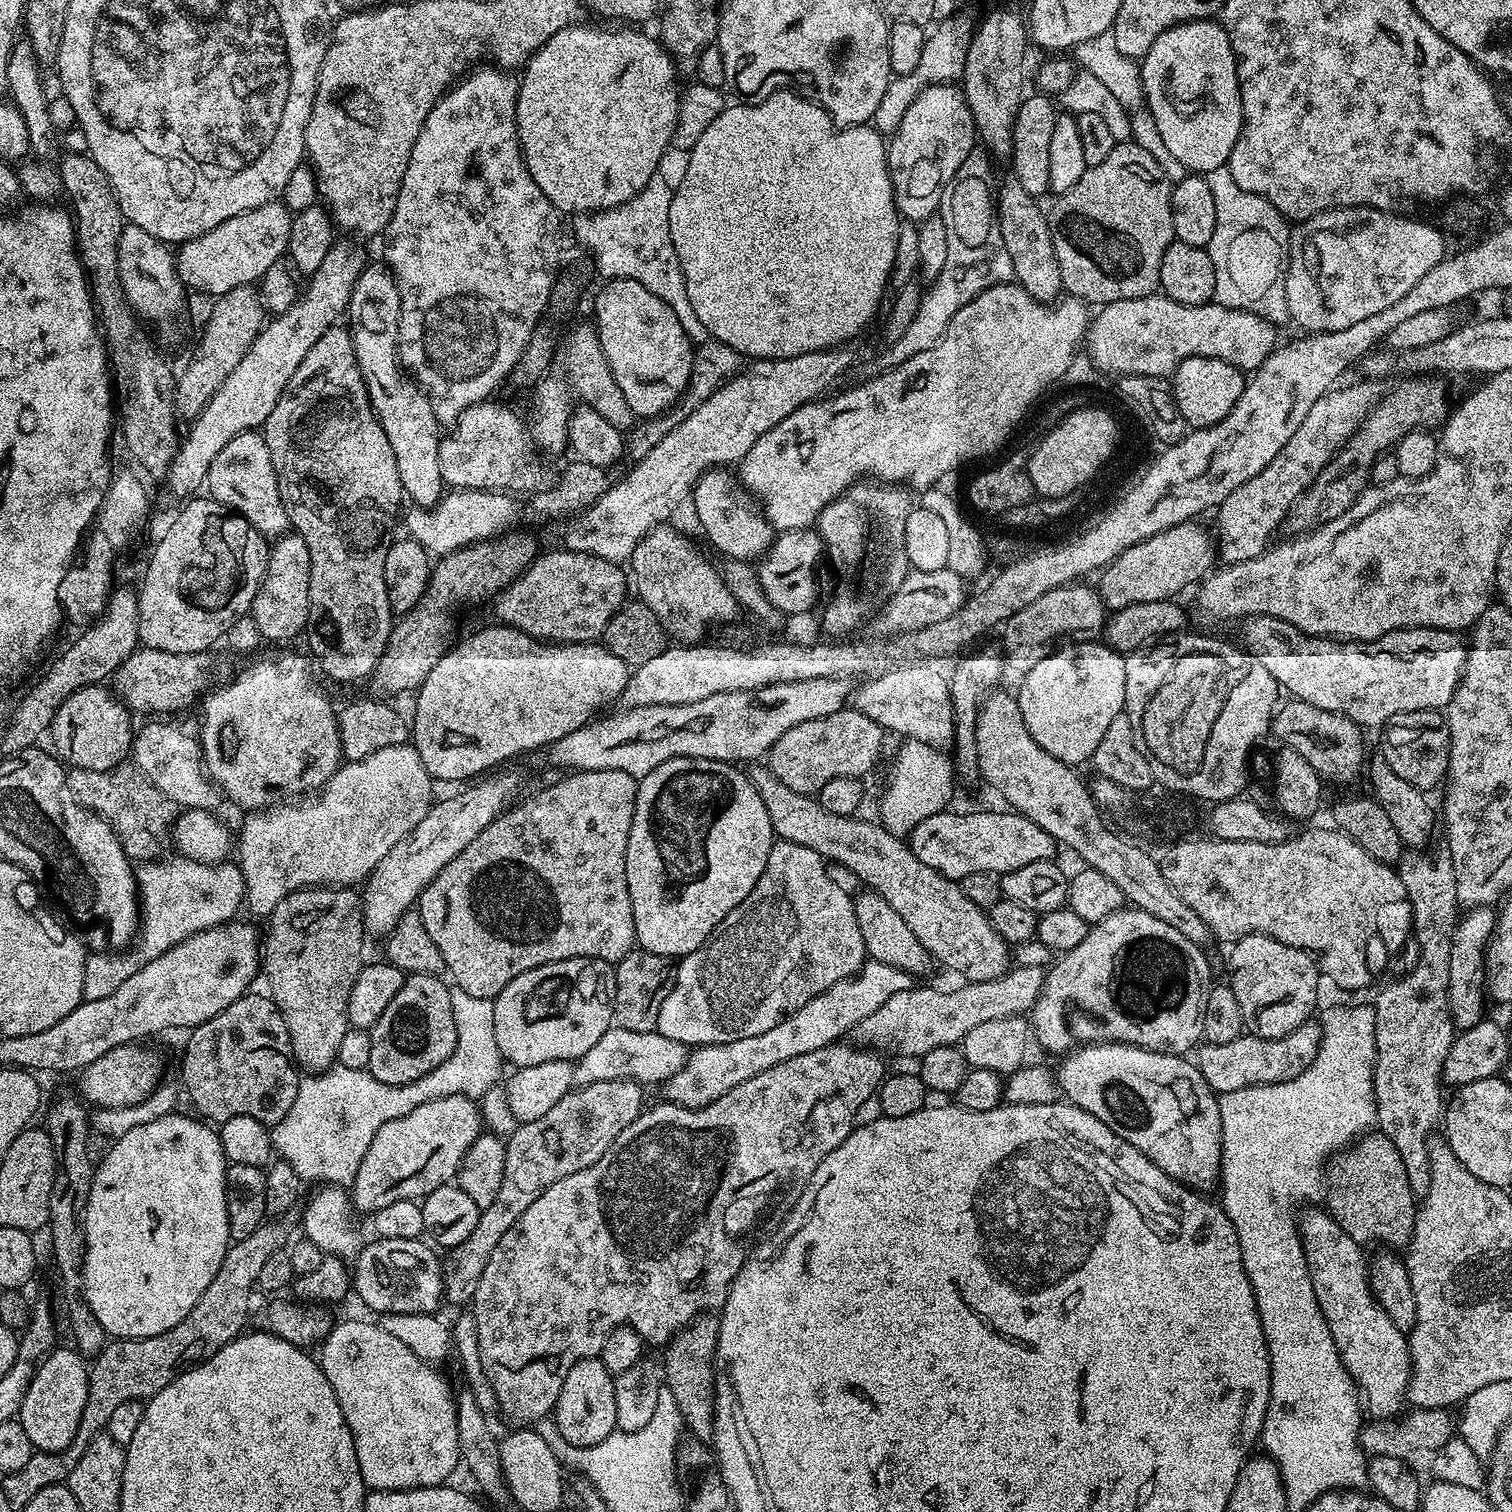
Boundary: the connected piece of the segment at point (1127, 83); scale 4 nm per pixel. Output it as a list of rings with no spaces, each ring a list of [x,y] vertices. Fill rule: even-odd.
[[[1106,31],[1101,36],[1095,36],[1086,42],[1077,44],[1074,49],[1074,60],[1083,71],[1094,74],[1094,78],[1098,78],[1098,82],[1104,83],[1110,89],[1110,94],[1114,94],[1114,98],[1118,98],[1118,102],[1122,102],[1122,110],[1126,110],[1126,114],[1130,118],[1132,140],[1138,146],[1142,146],[1142,150],[1146,150],[1146,154],[1150,154],[1150,158],[1154,158],[1158,162],[1158,166],[1162,166],[1168,179],[1175,182],[1185,175],[1186,171],[1182,163],[1166,150],[1165,143],[1159,137],[1154,114],[1151,113],[1147,98],[1144,96],[1141,65],[1135,60],[1126,58],[1126,54],[1122,54],[1118,50],[1118,46],[1114,46],[1111,31]]]

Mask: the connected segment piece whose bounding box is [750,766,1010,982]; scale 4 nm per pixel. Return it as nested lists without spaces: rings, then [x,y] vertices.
[[[767,766],[756,767],[760,768],[750,772],[750,779],[766,806],[766,814],[770,814],[772,831],[779,839],[798,842],[798,846],[810,846],[810,850],[824,857],[825,861],[849,868],[864,883],[864,886],[877,892],[882,898],[886,898],[886,902],[890,902],[890,906],[898,910],[902,922],[906,922],[906,926],[914,930],[914,938],[918,938],[918,942],[926,946],[926,950],[937,965],[945,964],[950,971],[965,976],[963,979],[968,982],[996,980],[1008,973],[1010,946],[1000,937],[998,930],[994,930],[994,926],[988,920],[987,911],[970,902],[966,894],[962,894],[957,881],[946,878],[938,870],[930,870],[926,862],[918,862],[911,847],[901,837],[886,831],[883,824],[879,822],[871,824],[870,821],[860,820],[861,818],[856,816],[830,814],[830,810],[826,810],[819,799],[813,798],[807,792],[790,790],[790,786],[782,786],[782,782],[778,782],[778,778]]]

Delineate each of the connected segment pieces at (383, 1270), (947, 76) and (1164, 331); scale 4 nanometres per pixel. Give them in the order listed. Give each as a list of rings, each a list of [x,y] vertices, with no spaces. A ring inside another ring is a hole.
[[[373,1239],[373,1244],[365,1243],[360,1251],[360,1255],[354,1260],[354,1271],[350,1280],[354,1285],[354,1292],[360,1295],[360,1300],[368,1308],[373,1308],[376,1314],[422,1314],[423,1312],[435,1313],[440,1300],[445,1299],[444,1294],[444,1269],[441,1257],[435,1256],[423,1239],[415,1240],[382,1240]]]
[[[960,14],[955,18],[939,21],[935,27],[936,29],[930,32],[925,39],[922,46],[922,59],[918,62],[918,66],[914,66],[914,70],[910,74],[896,76],[888,81],[886,94],[882,94],[882,102],[878,102],[878,110],[871,118],[871,123],[877,132],[881,134],[895,133],[906,110],[910,110],[910,106],[920,97],[923,88],[948,86],[963,77],[964,59],[974,31],[973,21],[968,21],[964,14]]]
[[[1163,294],[1105,304],[1091,317],[1086,337],[1088,356],[1104,372],[1171,377],[1186,358],[1201,356],[1226,362],[1251,374],[1276,351],[1277,325],[1265,316],[1215,302],[1186,306]]]

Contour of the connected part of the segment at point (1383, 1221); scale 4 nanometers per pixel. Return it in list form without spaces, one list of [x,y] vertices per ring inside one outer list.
[[[1379,1130],[1369,1131],[1367,1134],[1359,1137],[1347,1150],[1341,1151],[1339,1154],[1331,1157],[1330,1163],[1326,1168],[1326,1200],[1327,1196],[1328,1204],[1326,1203],[1326,1211],[1328,1215],[1338,1222],[1338,1226],[1342,1226],[1342,1230],[1346,1230],[1346,1234],[1350,1234],[1350,1238],[1354,1238],[1354,1242],[1358,1242],[1362,1246],[1380,1244],[1376,1246],[1383,1246],[1388,1250],[1407,1249],[1408,1243],[1412,1240],[1412,1231],[1414,1230],[1414,1222],[1416,1221],[1418,1196],[1410,1186],[1410,1178],[1406,1178],[1406,1166],[1402,1166],[1402,1154],[1398,1154],[1394,1142],[1390,1142],[1390,1138],[1386,1138],[1383,1132]]]

